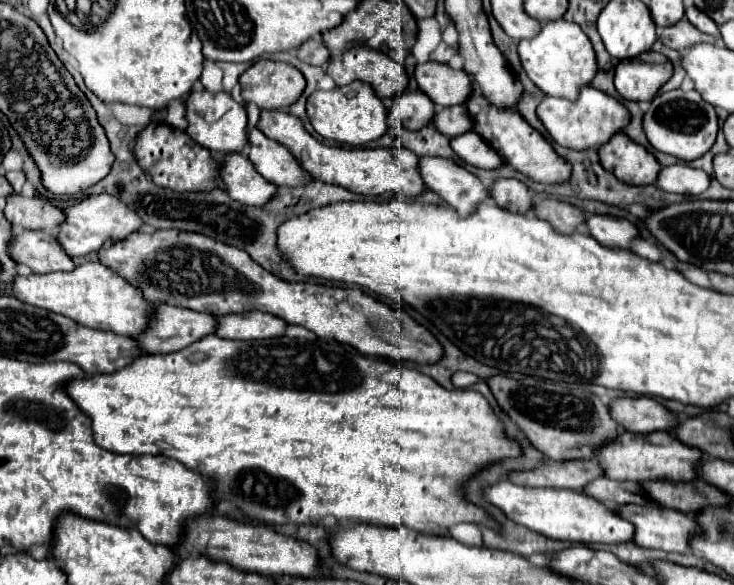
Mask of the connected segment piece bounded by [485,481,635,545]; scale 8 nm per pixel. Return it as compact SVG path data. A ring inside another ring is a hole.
M501 481L493 487L485 489L485 499L493 505L497 505L507 519L529 527L531 531L537 531L549 539L559 541L571 541L571 543L601 543L601 545L619 545L619 543L631 543L635 537L635 527L621 519L615 509L605 507L601 501L587 497L579 491L569 489L525 489L519 485L513 485L511 481Z

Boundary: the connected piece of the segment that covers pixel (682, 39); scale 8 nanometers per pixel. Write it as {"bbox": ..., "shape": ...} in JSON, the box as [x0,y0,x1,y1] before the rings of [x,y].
{"bbox":[659,17,715,49],"shape":[[[685,17],[677,23],[677,25],[671,25],[667,29],[661,31],[659,35],[659,41],[671,49],[689,49],[697,43],[715,43],[715,37],[713,35],[705,35],[701,33],[697,27],[693,27]]]}

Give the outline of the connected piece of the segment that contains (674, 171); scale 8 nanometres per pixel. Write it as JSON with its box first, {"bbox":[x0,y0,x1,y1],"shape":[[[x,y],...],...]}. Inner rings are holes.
{"bbox":[657,165,711,195],"shape":[[[671,165],[663,167],[657,179],[657,187],[667,193],[679,195],[701,195],[711,183],[711,177],[705,171],[693,169],[689,165]]]}

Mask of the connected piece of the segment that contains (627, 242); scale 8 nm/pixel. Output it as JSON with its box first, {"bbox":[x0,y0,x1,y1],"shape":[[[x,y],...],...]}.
{"bbox":[585,215,639,249],"shape":[[[589,215],[585,225],[603,247],[611,249],[631,249],[631,241],[639,237],[639,229],[631,221],[611,215]]]}

